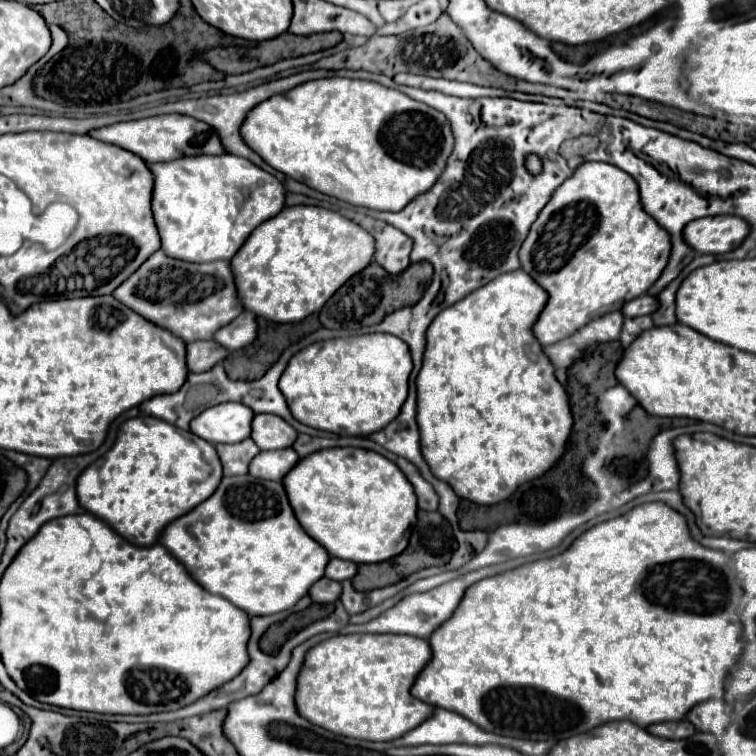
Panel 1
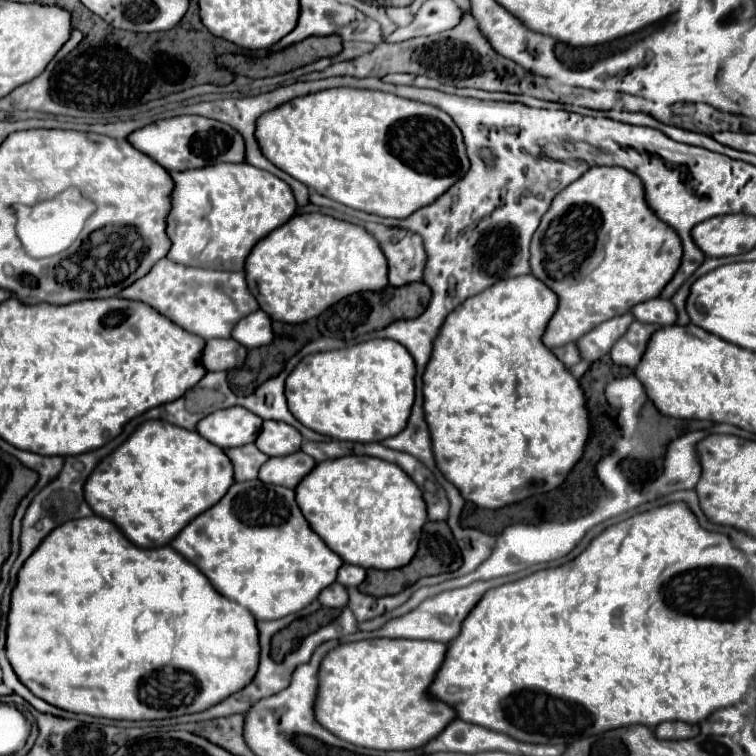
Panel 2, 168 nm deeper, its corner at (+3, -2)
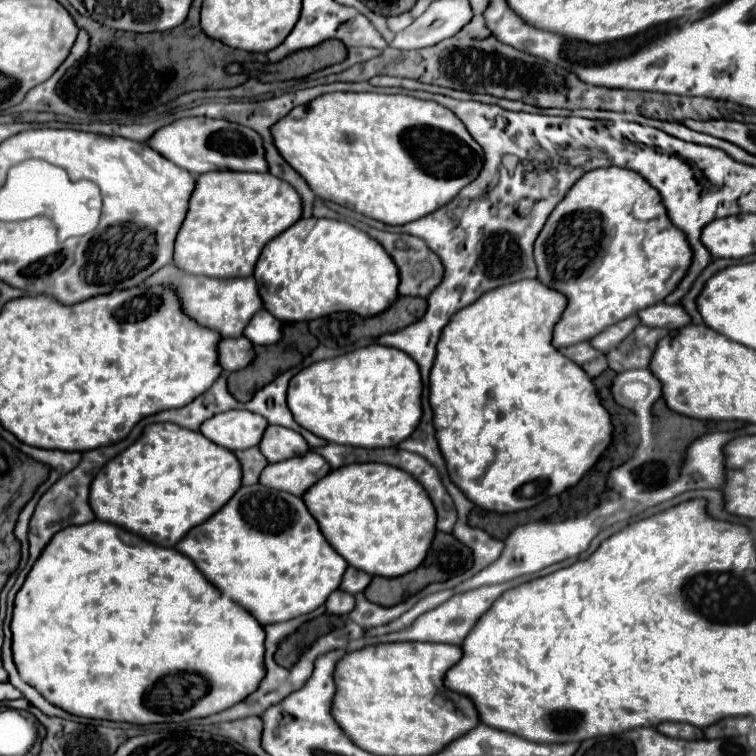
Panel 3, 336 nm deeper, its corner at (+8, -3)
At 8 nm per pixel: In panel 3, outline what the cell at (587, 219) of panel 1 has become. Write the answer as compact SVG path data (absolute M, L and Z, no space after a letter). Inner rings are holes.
M617 166L587 172L555 206L535 242L535 262L539 270L537 278L545 286L555 288L569 298L569 304L555 326L553 344L563 348L591 340L595 334L601 334L605 328L637 314L639 310L663 302L689 270L693 260L691 252L693 250L685 232L671 224L659 192L641 174Z

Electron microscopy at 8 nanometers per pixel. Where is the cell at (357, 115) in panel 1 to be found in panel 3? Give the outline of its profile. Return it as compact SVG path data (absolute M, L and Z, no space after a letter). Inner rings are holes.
M335 92L319 96L307 106L293 108L281 122L277 122L273 126L273 138L283 158L307 180L309 188L319 198L341 204L389 226L419 220L449 204L461 188L479 176L485 160L483 148L449 108L403 94Z

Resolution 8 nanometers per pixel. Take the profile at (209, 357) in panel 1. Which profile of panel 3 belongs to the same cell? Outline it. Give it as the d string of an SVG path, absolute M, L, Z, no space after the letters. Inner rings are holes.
M245 336L223 338L219 342L219 364L223 366L223 370L229 370L229 372L241 370L249 366L253 358L255 358L253 344L245 340Z

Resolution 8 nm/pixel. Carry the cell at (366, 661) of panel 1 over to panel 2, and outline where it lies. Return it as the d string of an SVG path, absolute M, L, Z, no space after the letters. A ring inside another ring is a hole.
M370 639L340 645L338 649L330 651L326 659L322 659L322 667L318 669L318 695L314 703L318 723L336 733L340 739L368 749L404 751L428 743L456 717L452 707L432 699L428 693L428 685L432 683L434 673L440 669L444 653L446 643L436 641Z

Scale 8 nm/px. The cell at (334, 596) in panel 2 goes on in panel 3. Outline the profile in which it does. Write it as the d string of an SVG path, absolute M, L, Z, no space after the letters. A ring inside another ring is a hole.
M335 590L329 600L327 600L327 610L333 612L333 614L339 614L339 616L345 616L349 614L353 608L355 608L355 598L343 590Z

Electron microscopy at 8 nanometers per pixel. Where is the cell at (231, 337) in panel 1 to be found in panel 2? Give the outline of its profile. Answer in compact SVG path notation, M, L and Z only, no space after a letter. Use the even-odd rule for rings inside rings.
M260 309L254 311L254 313L250 313L250 315L246 315L246 319L240 319L236 323L232 339L238 341L238 343L242 343L248 349L268 345L272 341L270 319Z

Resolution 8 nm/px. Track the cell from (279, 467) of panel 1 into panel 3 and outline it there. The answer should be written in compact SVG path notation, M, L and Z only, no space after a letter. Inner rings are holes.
M309 450L305 456L295 456L283 462L269 464L261 474L261 484L277 488L293 496L303 496L315 482L331 472L329 462L317 452Z

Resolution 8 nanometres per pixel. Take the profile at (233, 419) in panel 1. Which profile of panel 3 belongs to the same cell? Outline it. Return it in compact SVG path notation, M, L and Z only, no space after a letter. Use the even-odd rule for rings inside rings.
M229 410L205 420L201 432L211 442L235 452L257 446L263 438L265 426L269 426L269 422L259 414L249 410Z

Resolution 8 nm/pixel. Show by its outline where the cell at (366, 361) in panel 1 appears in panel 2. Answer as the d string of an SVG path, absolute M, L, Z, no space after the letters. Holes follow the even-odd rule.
M390 339L306 355L286 379L290 413L308 429L340 441L382 441L406 427L414 403L414 359Z

